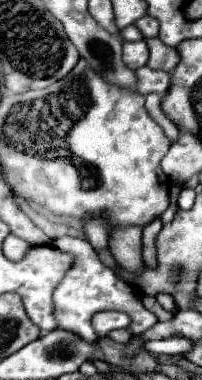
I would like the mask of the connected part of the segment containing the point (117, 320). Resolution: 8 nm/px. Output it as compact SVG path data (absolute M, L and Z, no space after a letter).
M97 312L91 318L97 336L107 336L115 328L127 328L131 324L131 318L123 312Z

